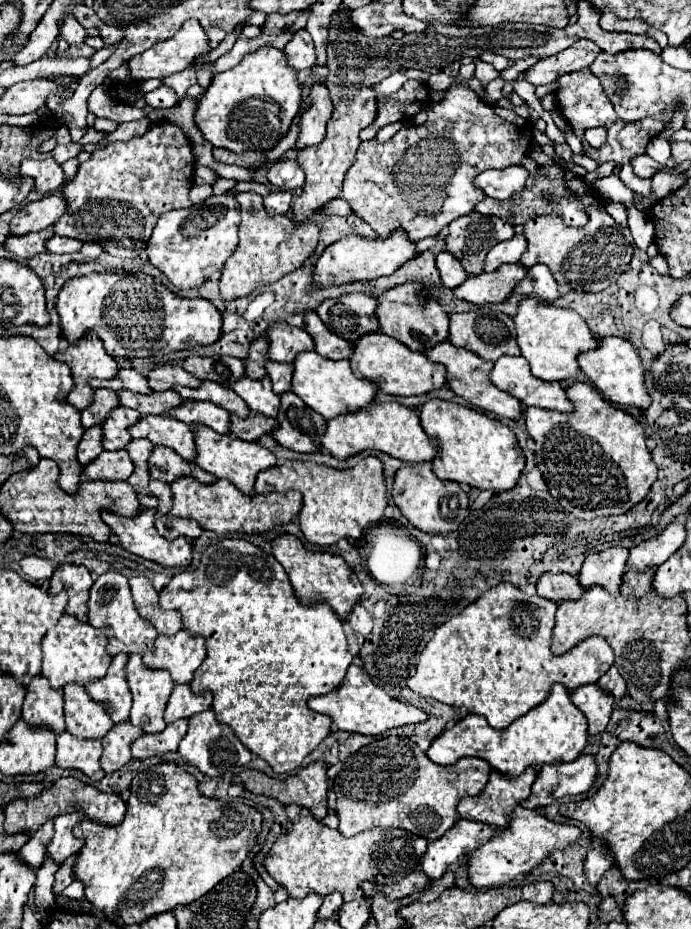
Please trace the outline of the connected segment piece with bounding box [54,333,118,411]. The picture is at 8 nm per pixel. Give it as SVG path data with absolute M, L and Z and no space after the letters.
M88 333L76 345L70 345L66 353L56 353L54 359L60 363L66 363L72 369L76 387L68 395L68 401L78 411L90 407L94 401L94 389L90 387L92 377L114 379L118 375L116 361L104 351L100 337L94 333Z

